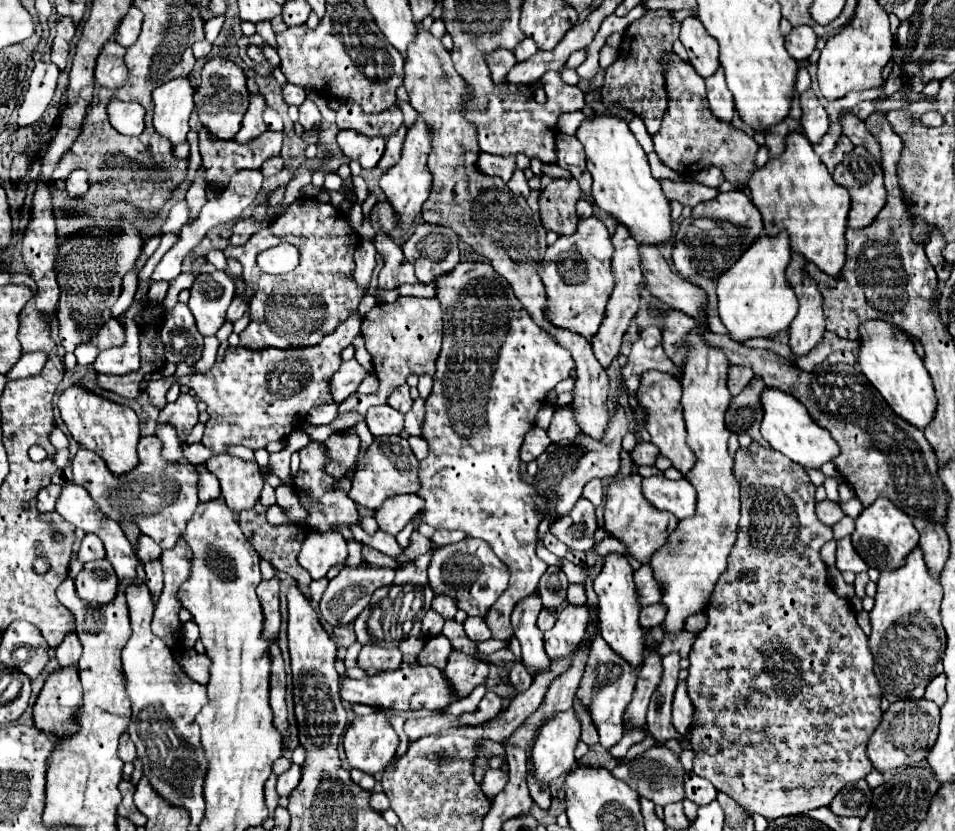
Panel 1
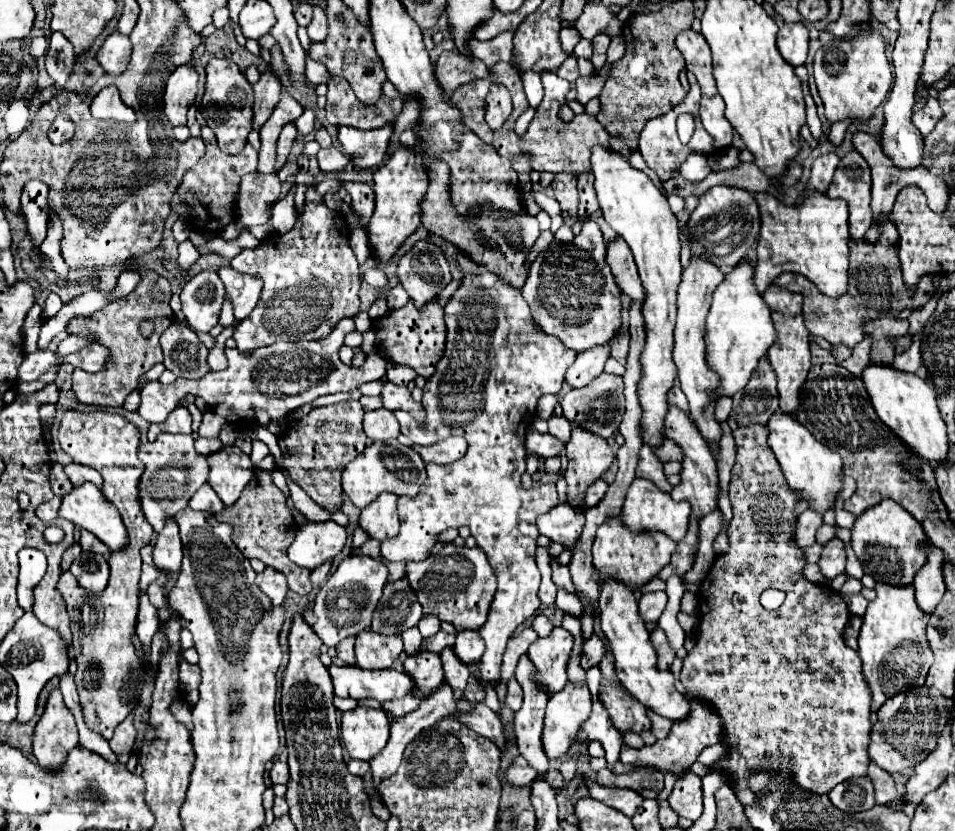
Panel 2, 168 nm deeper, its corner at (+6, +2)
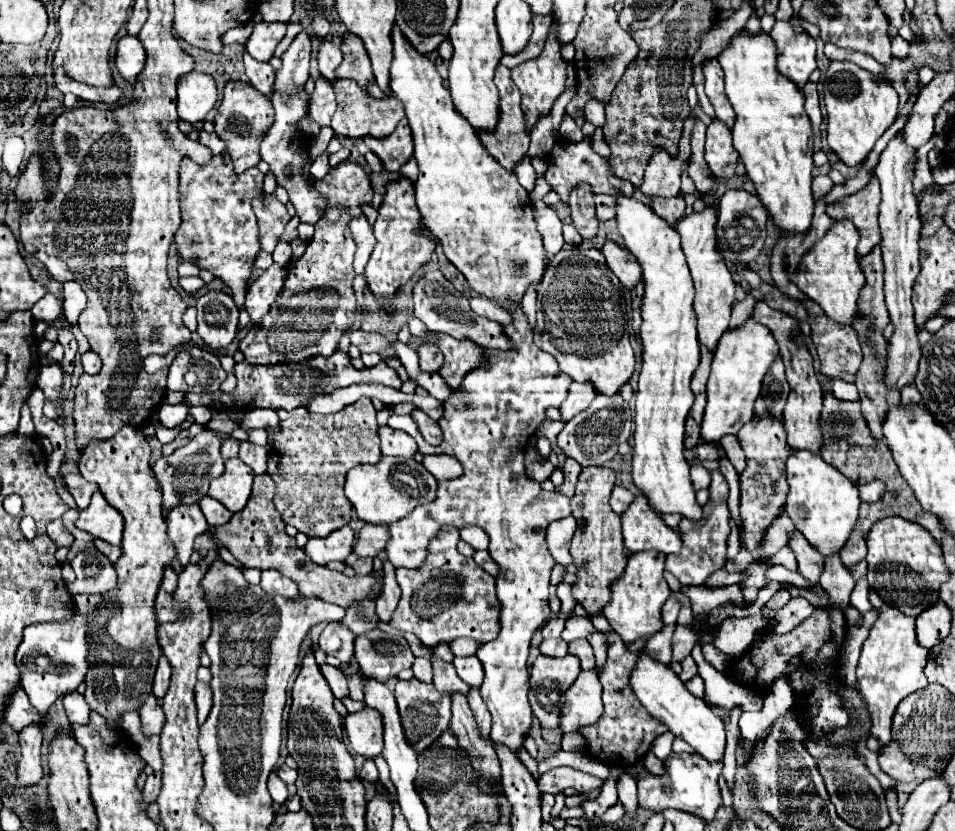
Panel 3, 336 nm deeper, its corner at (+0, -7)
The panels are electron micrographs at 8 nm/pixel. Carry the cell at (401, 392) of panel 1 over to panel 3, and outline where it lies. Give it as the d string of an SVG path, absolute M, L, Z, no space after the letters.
M417 409L411 411L411 417L417 423L417 427L419 427L425 441L429 441L431 445L439 445L443 441L443 433L441 433L441 427L437 425L437 421L429 419L423 411L417 411Z

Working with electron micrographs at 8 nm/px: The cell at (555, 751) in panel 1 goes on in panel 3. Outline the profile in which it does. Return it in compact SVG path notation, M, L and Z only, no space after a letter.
M581 671L575 683L565 693L565 703L559 715L559 727L563 733L579 731L581 727L593 725L603 713L601 683L593 671Z

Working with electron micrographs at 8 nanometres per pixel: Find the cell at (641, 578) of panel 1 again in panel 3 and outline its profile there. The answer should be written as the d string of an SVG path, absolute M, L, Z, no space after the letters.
M711 471L709 501L703 505L703 519L693 523L691 519L681 519L679 531L683 537L683 549L667 557L667 571L673 573L681 585L703 585L705 579L717 569L725 567L727 557L727 537L729 537L729 509L727 509L727 481L721 471Z

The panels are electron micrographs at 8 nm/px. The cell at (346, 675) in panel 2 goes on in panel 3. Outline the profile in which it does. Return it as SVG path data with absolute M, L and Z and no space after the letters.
M321 665L321 673L327 677L327 683L333 691L333 695L343 701L345 697L349 697L349 687L347 687L347 679L343 675L341 669L337 667L331 667L331 665Z

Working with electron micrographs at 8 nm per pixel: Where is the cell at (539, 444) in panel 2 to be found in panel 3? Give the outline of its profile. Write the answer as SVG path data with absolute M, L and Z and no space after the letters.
M529 447L529 449L525 451L525 469L527 469L527 475L529 475L531 479L539 481L539 483L545 481L545 479L549 479L549 475L555 471L555 467L553 467L551 461L539 459L535 447Z

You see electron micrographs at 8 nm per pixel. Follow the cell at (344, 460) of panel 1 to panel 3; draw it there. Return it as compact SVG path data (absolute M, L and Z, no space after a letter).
M361 397L333 415L289 417L281 421L281 433L269 453L267 473L277 483L275 507L287 525L297 527L309 537L325 537L351 521L351 503L345 499L345 473L361 463L377 463L381 457L377 437L375 407Z

